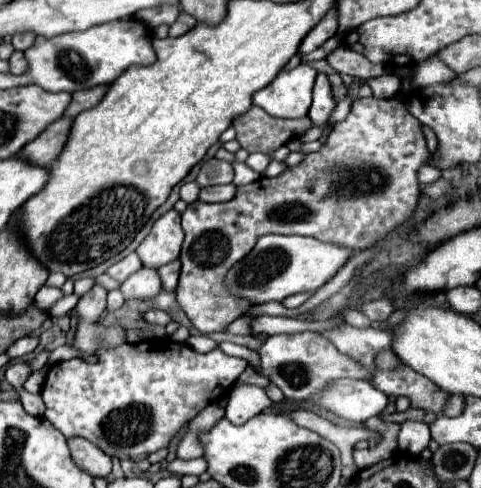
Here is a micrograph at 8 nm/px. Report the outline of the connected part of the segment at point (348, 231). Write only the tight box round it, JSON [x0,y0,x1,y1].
[175,98,431,334]

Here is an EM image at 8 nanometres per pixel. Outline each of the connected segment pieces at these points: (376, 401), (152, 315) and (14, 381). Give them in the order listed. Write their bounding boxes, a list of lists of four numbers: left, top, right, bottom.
[[319,378,389,422],[143,310,173,326],[5,362,31,390]]

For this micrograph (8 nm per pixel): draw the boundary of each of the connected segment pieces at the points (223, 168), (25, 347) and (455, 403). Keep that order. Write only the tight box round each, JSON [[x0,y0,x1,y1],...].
[[197,158,233,188],[7,336,37,358],[445,394,463,416]]

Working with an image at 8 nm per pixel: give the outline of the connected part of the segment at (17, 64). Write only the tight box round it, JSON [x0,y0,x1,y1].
[9,50,27,74]

